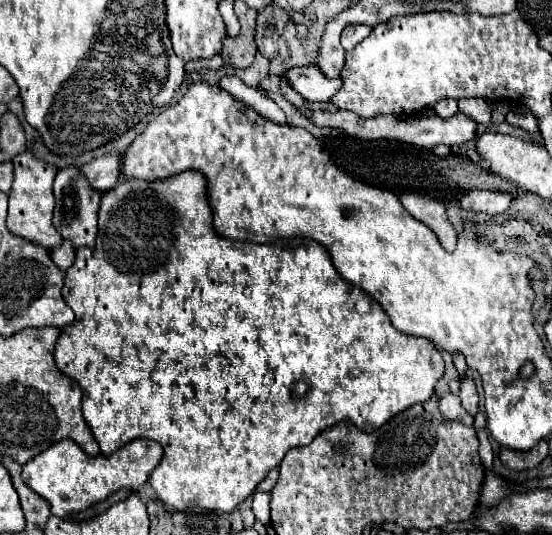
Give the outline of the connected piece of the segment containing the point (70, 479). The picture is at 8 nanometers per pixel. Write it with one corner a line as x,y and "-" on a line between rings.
65,439
49,447
45,453
33,457
29,463
25,463
21,477
27,487
31,487
49,503
51,513
63,519
67,515
85,511
87,507
107,499
121,487
129,487
135,491
141,489
147,483
149,473
161,461
161,457
163,457
161,445
149,439
135,439
107,457
103,455
89,457
75,441

